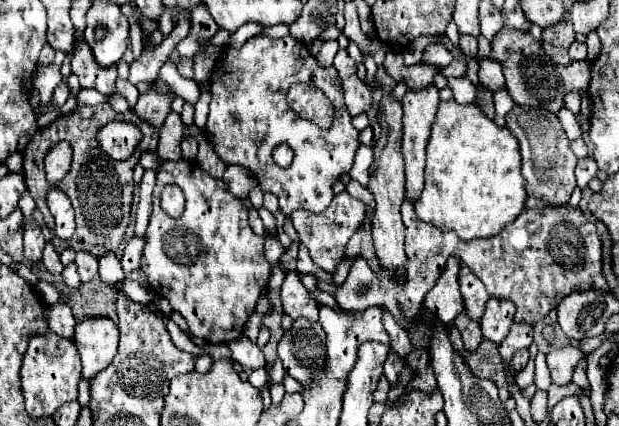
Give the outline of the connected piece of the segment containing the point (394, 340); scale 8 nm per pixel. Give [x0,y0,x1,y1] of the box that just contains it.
[380,308,413,358]

